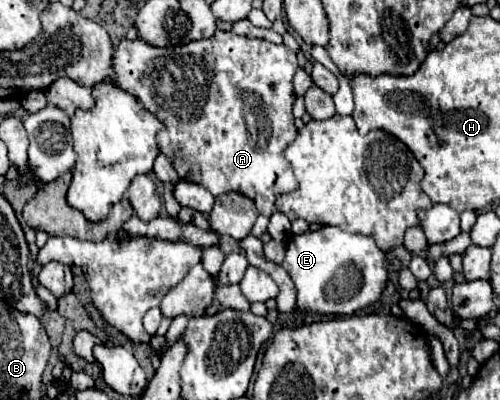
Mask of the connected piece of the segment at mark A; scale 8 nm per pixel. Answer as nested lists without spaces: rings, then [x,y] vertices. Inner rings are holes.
[[[216,30],[212,38],[168,48],[152,46],[140,38],[122,38],[114,48],[112,68],[114,76],[110,82],[132,94],[166,126],[162,132],[158,132],[158,146],[182,180],[200,184],[214,196],[224,192],[244,194],[256,202],[258,212],[264,216],[274,212],[274,202],[282,192],[292,192],[298,188],[294,170],[284,158],[286,146],[294,142],[298,134],[292,116],[292,104],[296,98],[292,78],[298,62],[296,54],[292,58],[292,52],[284,44],[254,40],[222,30]],[[246,114],[256,114],[254,128],[248,126]]]

